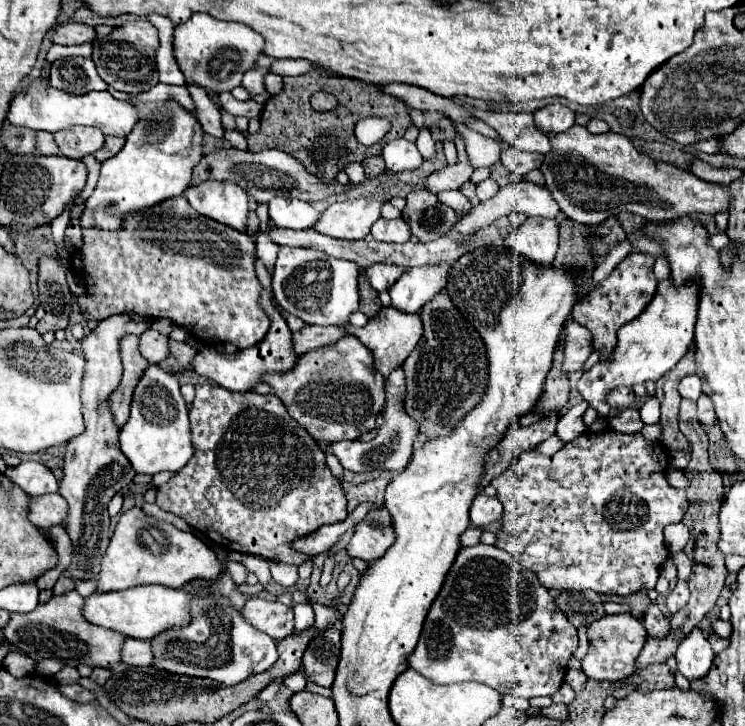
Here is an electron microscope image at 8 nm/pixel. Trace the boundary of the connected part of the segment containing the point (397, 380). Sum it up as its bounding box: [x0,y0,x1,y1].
[330,368,418,472]

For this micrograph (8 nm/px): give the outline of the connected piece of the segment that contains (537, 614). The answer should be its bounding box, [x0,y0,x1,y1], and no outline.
[410,544,578,698]

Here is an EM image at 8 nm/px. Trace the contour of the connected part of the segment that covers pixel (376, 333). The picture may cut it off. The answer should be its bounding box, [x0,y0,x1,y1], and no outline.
[342,306,424,376]

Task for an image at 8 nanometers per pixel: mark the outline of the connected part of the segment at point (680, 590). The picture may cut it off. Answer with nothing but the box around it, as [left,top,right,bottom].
[666,580,688,614]

